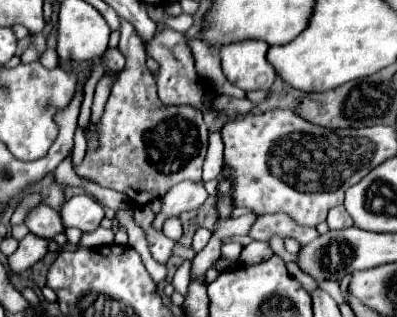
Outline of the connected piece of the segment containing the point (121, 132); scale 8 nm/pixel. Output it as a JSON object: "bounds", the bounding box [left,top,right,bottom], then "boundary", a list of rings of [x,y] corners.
{"bounds":[74,21,208,205],"boundary":[[[122,21],[120,33],[118,49],[126,57],[126,67],[112,85],[100,119],[100,147],[86,151],[84,161],[74,169],[80,177],[86,177],[100,187],[120,191],[136,205],[146,205],[164,197],[172,185],[184,179],[202,179],[208,129],[200,111],[192,111],[192,107],[164,107],[160,103],[156,81],[146,67],[146,49],[142,39],[128,21]]]}

